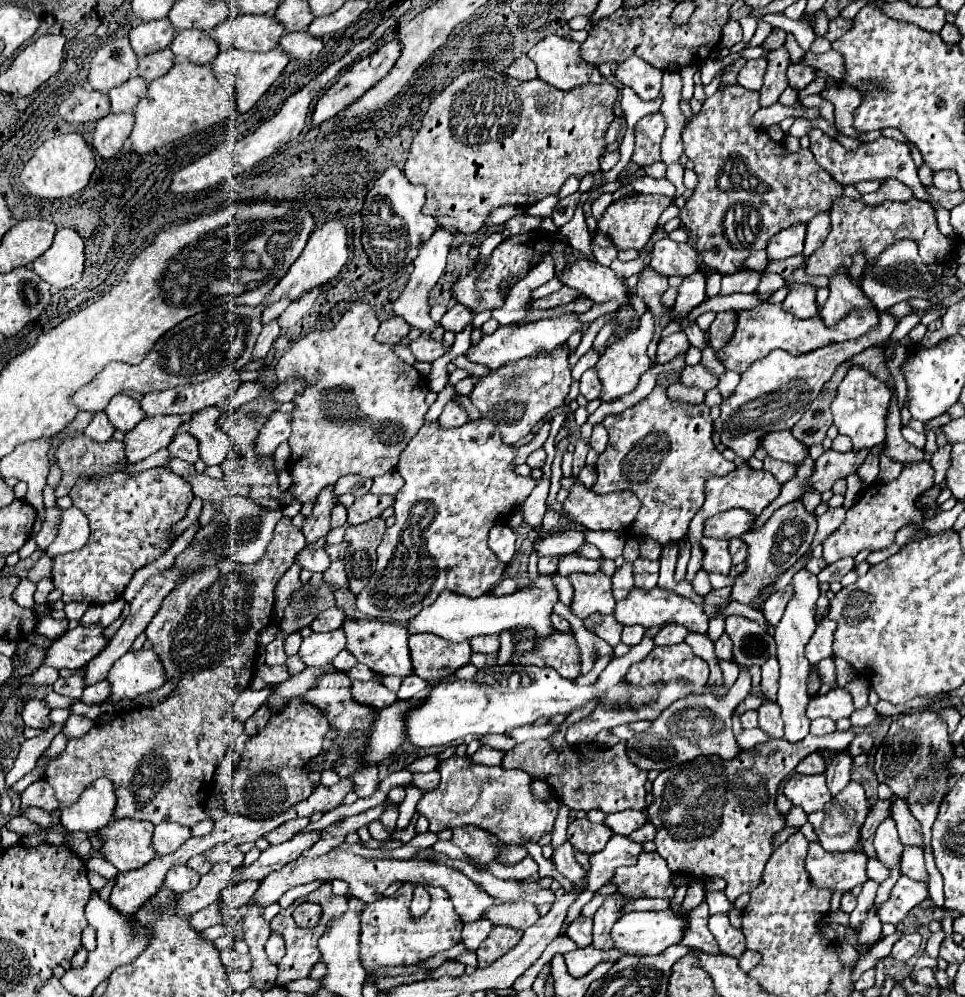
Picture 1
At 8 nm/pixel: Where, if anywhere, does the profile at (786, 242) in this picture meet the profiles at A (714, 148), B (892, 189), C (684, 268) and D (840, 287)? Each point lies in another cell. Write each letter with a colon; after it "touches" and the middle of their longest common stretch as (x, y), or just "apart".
A: touches (784, 229)
B: apart
C: apart
D: apart

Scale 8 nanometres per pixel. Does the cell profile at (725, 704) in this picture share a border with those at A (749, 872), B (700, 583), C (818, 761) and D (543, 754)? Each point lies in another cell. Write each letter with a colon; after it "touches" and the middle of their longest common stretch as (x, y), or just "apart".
A: touches (700, 757)
B: apart
C: apart
D: touches (632, 761)

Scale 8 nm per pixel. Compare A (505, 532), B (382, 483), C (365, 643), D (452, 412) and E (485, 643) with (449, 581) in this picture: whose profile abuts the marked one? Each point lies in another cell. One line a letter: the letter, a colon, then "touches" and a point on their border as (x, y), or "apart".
A: touches (488, 545)
B: touches (402, 478)
C: touches (385, 620)
D: touches (451, 428)
E: apart

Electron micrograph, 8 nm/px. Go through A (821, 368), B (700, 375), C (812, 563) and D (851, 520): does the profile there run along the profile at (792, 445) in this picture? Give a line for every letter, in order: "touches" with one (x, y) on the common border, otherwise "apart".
A: touches (771, 431)
B: apart
C: apart
D: apart

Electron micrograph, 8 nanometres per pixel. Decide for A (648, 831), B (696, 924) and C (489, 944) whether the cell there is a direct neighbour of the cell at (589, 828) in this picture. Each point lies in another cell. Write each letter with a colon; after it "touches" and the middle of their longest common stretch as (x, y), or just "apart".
A: apart
B: apart
C: apart

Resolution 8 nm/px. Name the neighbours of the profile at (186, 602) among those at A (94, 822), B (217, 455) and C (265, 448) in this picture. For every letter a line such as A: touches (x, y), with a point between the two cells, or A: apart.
A: touches (88, 785)
B: apart
C: apart

